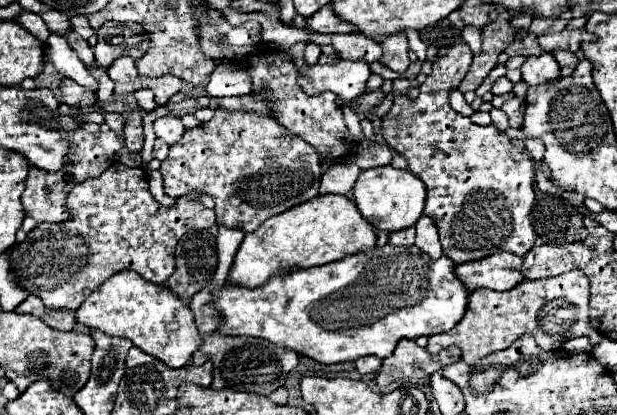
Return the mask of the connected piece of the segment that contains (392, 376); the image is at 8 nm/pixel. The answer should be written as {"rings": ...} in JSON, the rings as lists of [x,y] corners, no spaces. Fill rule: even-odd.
{"rings":[[[401,339],[397,343],[393,355],[383,359],[381,369],[375,375],[375,381],[379,387],[387,387],[399,379],[429,377],[435,371],[439,371],[459,359],[461,359],[461,351],[455,345],[443,349],[437,355],[431,355],[429,351],[419,347],[415,341]]]}

